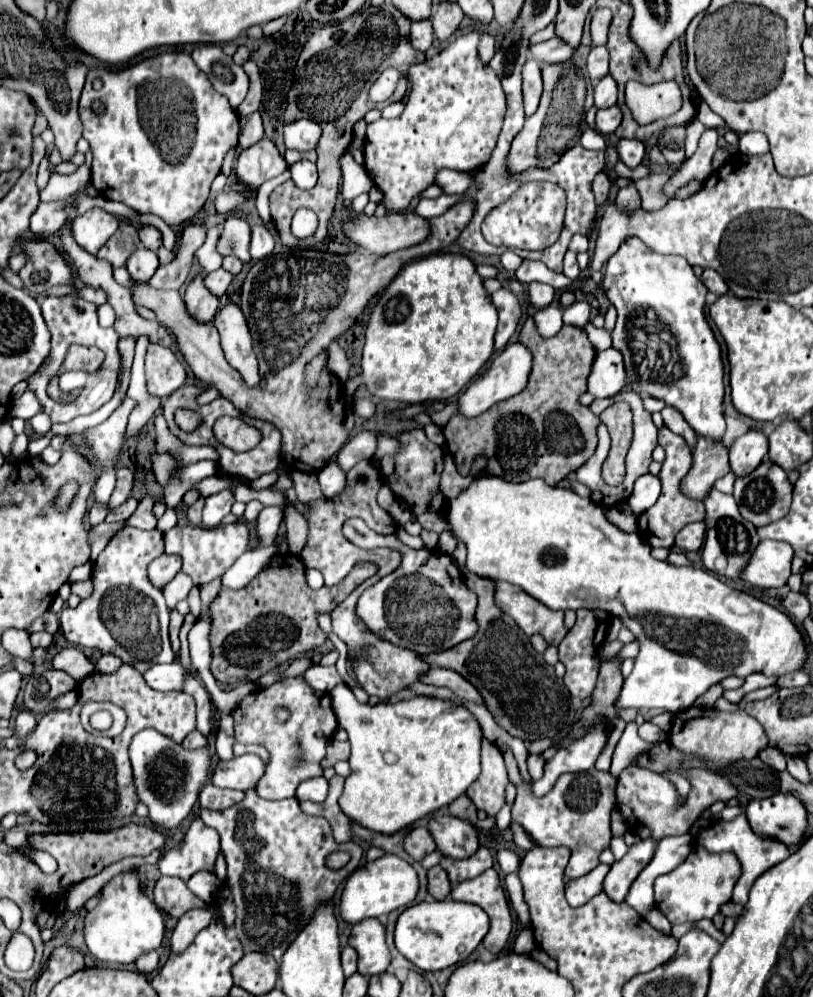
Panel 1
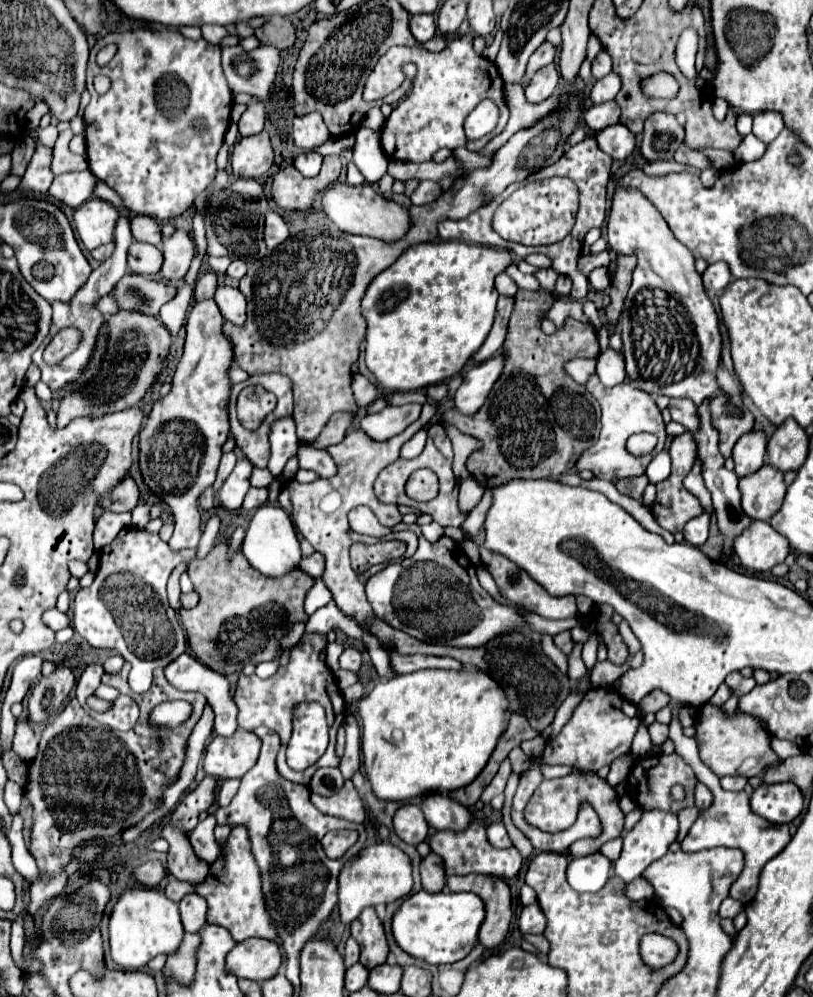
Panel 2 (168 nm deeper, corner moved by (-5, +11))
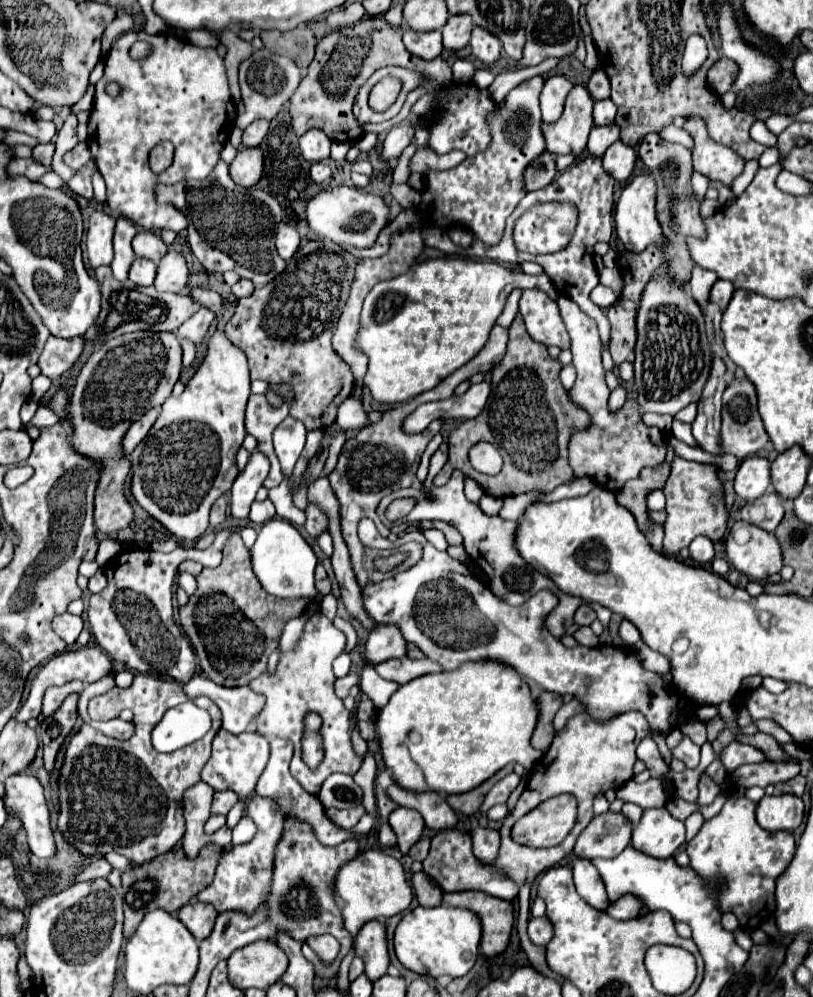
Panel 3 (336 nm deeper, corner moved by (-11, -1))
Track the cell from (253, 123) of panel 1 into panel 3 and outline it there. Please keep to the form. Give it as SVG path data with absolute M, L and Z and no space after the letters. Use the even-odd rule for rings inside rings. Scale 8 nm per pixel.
M257 119L257 121L253 121L249 127L243 129L243 145L245 145L245 147L255 147L255 145L259 145L259 143L265 139L267 129L269 129L269 121L267 121L267 119Z

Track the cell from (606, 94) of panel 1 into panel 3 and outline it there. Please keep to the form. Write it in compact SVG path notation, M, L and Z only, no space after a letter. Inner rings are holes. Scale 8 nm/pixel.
M601 99L601 101L595 101L593 105L593 119L595 119L595 125L607 125L615 119L617 115L617 105L611 103L611 99Z

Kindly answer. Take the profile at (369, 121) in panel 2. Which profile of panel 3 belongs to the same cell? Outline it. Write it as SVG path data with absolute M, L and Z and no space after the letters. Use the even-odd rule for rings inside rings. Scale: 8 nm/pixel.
M365 133L365 135L355 143L355 147L359 147L361 151L371 151L371 149L377 147L377 143L379 143L379 135L377 135L377 133Z

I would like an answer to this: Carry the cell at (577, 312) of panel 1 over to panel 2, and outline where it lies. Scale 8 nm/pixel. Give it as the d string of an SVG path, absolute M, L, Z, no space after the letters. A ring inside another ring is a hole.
M585 301L583 303L583 311L585 311L585 315L587 315L587 319L589 319L589 323L593 325L593 329L599 333L599 329L601 329L601 317L599 317L599 311L597 311L597 307L591 303L591 301Z

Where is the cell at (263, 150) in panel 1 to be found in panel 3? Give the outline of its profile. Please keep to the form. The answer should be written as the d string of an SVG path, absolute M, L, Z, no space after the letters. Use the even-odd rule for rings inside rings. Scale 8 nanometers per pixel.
M251 147L243 149L237 153L233 163L229 165L231 179L241 185L241 187L255 187L263 175L263 149L261 147Z

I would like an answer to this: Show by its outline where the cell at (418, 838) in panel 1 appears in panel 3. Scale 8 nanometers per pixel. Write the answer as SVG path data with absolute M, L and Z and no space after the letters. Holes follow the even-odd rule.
M399 807L389 815L389 825L397 835L397 845L401 853L409 853L409 849L421 839L425 831L423 817L417 811L405 807Z

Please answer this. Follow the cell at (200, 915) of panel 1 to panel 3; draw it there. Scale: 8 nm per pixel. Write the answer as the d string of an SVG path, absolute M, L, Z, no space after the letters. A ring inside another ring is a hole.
M191 899L187 905L179 909L177 917L183 921L183 925L191 931L191 935L197 941L203 941L207 935L211 935L211 927L217 919L217 911L209 903Z

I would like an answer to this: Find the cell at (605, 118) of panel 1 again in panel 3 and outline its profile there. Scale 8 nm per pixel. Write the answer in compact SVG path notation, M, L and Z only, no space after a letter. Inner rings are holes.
M615 123L609 125L595 125L589 133L589 141L587 141L587 149L591 155L601 157L609 145L613 145L619 139L619 127Z

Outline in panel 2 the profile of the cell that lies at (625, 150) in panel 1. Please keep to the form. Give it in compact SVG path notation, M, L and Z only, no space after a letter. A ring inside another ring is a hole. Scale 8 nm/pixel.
M621 123L609 125L607 129L599 131L595 135L595 139L597 139L601 151L605 151L609 157L619 159L619 161L627 159L635 149L635 135Z

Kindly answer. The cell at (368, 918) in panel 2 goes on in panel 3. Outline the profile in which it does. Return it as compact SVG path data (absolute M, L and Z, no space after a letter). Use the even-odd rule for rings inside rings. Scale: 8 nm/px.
M369 921L363 925L359 935L355 937L355 953L365 963L365 975L371 981L377 981L387 973L389 953L385 941L385 925L383 921Z

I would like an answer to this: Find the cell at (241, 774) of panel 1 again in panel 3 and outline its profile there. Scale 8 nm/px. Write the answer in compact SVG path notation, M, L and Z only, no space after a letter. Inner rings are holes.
M219 731L213 739L213 753L203 767L201 779L215 791L231 789L239 795L239 799L245 799L249 793L253 793L259 775L267 765L267 759L269 759L269 741L259 733L245 731L239 735L231 735L227 731Z

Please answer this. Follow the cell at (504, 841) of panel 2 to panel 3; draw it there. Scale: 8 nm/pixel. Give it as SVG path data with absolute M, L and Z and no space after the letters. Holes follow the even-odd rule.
M477 827L475 831L471 831L471 837L473 837L475 857L483 863L491 863L497 857L497 851L499 851L499 843L501 843L499 833L495 829Z

